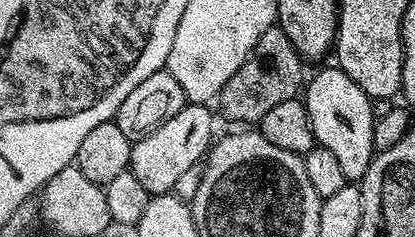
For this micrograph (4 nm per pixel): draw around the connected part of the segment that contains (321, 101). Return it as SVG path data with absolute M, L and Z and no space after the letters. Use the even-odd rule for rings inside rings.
M337 66L322 68L314 77L309 77L304 88L304 103L312 126L317 147L329 150L340 162L347 181L361 181L374 159L374 100L344 70ZM306 94L306 96L305 96Z

